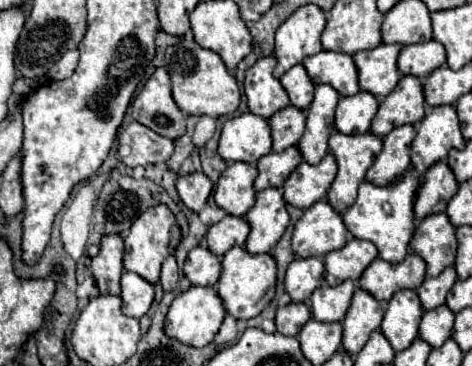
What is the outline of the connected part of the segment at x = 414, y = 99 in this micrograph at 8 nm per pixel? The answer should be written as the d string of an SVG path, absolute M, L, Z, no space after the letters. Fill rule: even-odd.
M403 76L395 90L381 100L369 132L377 132L383 138L401 124L417 124L421 116L425 116L421 82L415 76Z

